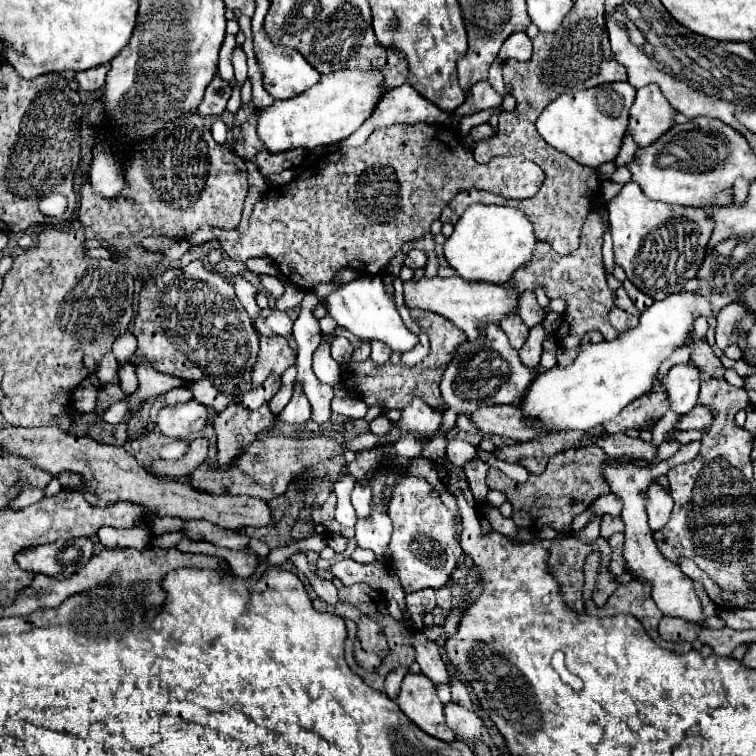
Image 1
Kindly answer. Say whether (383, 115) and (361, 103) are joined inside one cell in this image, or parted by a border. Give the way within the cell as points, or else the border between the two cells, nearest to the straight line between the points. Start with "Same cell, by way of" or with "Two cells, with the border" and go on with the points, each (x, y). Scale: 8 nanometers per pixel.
Two cells, with the border (338, 146), (341, 141), (352, 135), (373, 114), (374, 108), (377, 106), (378, 100), (381, 100), (381, 97), (384, 95), (385, 89)

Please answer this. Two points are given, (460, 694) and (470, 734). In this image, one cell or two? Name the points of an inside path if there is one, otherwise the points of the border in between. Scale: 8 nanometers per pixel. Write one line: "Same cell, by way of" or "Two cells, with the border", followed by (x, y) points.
Two cells, with the border (452, 702), (457, 703), (457, 705), (460, 705), (461, 707), (466, 707), (467, 709), (476, 712)

